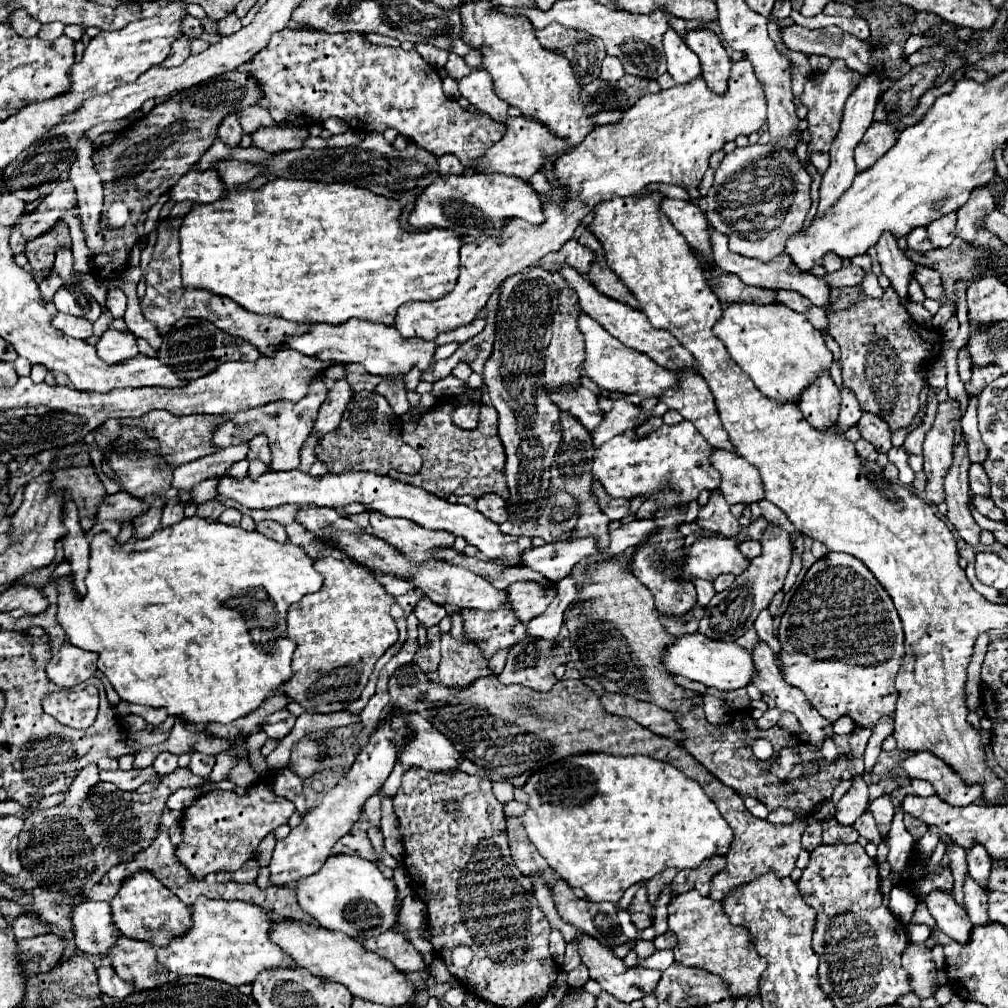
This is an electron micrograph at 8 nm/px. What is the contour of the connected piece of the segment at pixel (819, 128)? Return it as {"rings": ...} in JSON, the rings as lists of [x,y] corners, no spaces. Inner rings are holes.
{"rings":[[[833,60],[833,64],[829,66],[829,70],[813,74],[811,80],[805,84],[801,102],[808,109],[806,117],[808,120],[807,130],[811,132],[809,154],[811,152],[829,152],[831,140],[839,132],[839,124],[841,124],[841,116],[843,116],[843,104],[845,104],[847,96],[851,94],[851,88],[855,88],[855,84],[859,84],[859,76],[861,74],[855,72],[855,70],[851,70],[851,68],[847,68],[847,64],[843,64],[843,60]],[[817,106],[821,106],[821,108],[817,108]]]}

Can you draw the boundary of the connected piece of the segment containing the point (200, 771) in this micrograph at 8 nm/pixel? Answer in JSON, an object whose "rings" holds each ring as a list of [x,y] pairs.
{"rings":[[[195,752],[191,756],[191,764],[189,764],[189,770],[197,776],[207,776],[209,774],[209,766],[215,764],[215,758],[213,756],[207,756],[207,754],[201,754],[201,752]]]}

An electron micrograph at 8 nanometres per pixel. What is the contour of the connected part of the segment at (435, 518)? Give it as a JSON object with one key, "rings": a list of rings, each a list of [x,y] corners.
{"rings":[[[267,470],[257,480],[251,476],[245,478],[221,476],[217,484],[217,492],[221,498],[231,498],[247,508],[275,508],[281,504],[299,504],[299,506],[313,504],[313,506],[327,506],[327,508],[343,508],[351,502],[361,502],[367,506],[367,510],[385,512],[387,516],[413,520],[423,528],[447,530],[453,532],[455,536],[463,536],[467,544],[477,546],[477,550],[483,552],[485,558],[503,560],[507,566],[515,566],[519,562],[521,552],[533,548],[531,538],[503,534],[495,522],[491,522],[477,510],[471,510],[463,504],[451,504],[445,498],[425,492],[423,488],[395,482],[389,476],[379,476],[373,472],[343,472],[343,474],[325,474],[313,478],[299,470],[287,470],[287,472]]]}

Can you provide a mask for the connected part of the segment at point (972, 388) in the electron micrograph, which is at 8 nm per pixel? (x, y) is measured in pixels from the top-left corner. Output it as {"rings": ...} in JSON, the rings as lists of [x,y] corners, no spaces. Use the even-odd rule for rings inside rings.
{"rings":[[[983,366],[983,368],[973,368],[973,376],[971,380],[965,384],[967,394],[979,394],[991,380],[999,378],[1003,372],[999,368],[993,366]]]}

